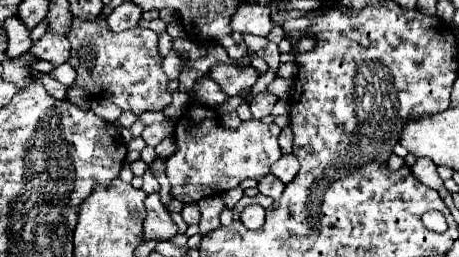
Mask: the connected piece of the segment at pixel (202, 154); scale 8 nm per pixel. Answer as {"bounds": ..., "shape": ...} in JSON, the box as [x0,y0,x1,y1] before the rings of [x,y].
{"bounds":[165,103,281,203],"shape":[[[191,103],[175,127],[177,153],[165,161],[165,173],[171,181],[171,195],[183,203],[197,203],[203,197],[221,195],[239,187],[245,179],[263,179],[269,167],[281,157],[277,143],[281,129],[275,123],[265,124],[253,119],[243,121],[239,129],[231,131],[219,125],[217,113],[211,107]]]}

